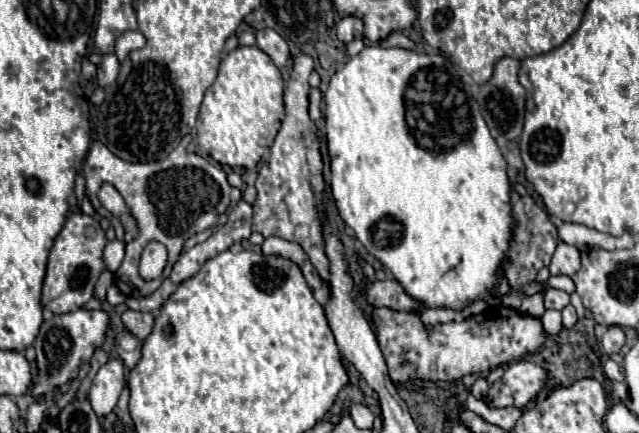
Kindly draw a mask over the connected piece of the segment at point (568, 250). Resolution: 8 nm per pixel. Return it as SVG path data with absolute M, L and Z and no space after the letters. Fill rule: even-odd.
M559 242L555 254L553 254L553 260L549 264L549 270L551 270L551 276L573 276L581 266L581 258L579 258L579 250L571 244L565 244L565 242Z

